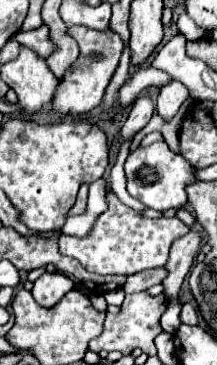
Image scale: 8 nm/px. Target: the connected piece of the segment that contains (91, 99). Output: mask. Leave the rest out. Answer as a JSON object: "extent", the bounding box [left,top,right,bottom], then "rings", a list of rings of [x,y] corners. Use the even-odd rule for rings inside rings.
{"extent":[53,27,125,115],"rings":[[[69,27],[67,33],[79,43],[79,57],[67,69],[65,77],[57,85],[55,99],[53,99],[53,113],[59,113],[59,115],[89,113],[95,107],[99,107],[99,103],[101,103],[101,99],[105,95],[105,89],[107,89],[117,65],[119,65],[119,59],[121,59],[125,43],[111,29],[95,31],[95,29],[89,29],[89,27]]]}

